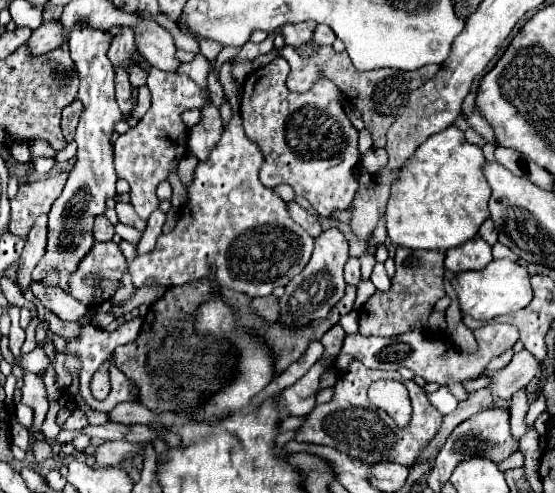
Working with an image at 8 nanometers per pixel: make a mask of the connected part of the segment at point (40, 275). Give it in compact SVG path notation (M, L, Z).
M80 27L72 31L72 37L68 41L70 55L76 65L78 77L80 77L80 91L78 99L84 103L84 113L80 117L78 129L76 129L76 143L78 143L78 161L68 175L68 181L64 185L62 195L56 199L48 213L48 247L46 255L40 259L40 263L34 269L34 281L42 281L46 277L46 271L52 267L60 269L60 287L68 289L68 277L78 267L80 259L90 251L94 245L92 235L92 223L96 215L102 215L106 205L104 201L108 197L116 195L116 171L112 165L112 143L110 135L114 133L114 123L120 121L122 111L116 105L114 99L114 69L110 59L106 57L110 47L112 35L108 31L100 29L88 29Z

